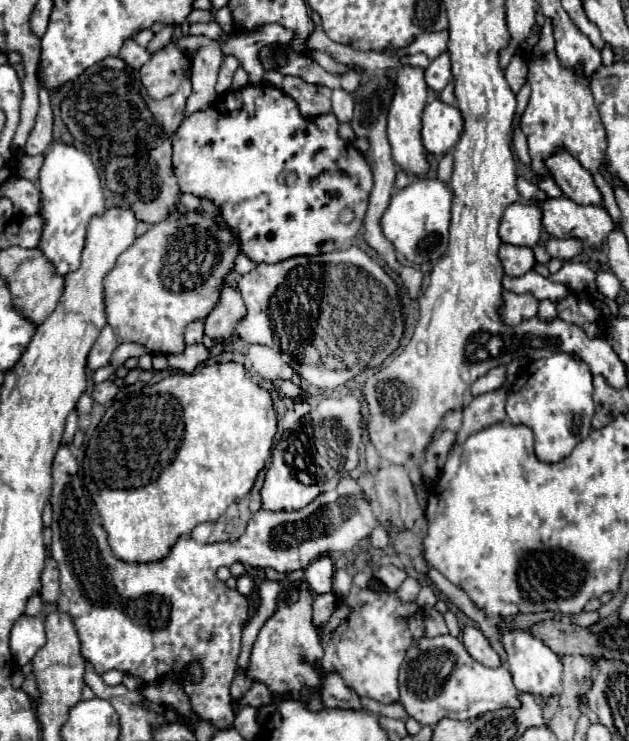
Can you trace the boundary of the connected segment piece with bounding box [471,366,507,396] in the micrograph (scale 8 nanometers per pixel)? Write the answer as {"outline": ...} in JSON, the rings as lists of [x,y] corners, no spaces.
{"outline":[[[497,366],[497,368],[493,368],[491,372],[487,372],[483,378],[479,378],[479,380],[471,386],[473,396],[479,396],[479,394],[485,394],[485,392],[491,392],[491,390],[501,388],[503,382],[505,382],[505,372],[507,372],[505,366]]]}

